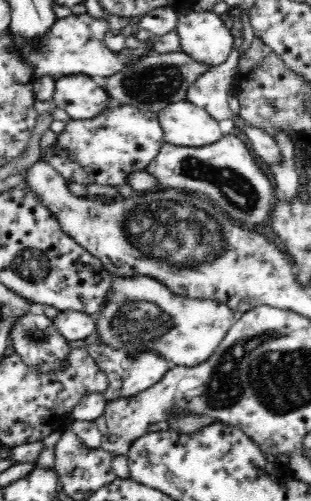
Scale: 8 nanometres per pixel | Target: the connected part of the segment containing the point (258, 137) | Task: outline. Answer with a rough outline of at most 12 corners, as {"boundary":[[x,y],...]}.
{"boundary":[[232,113],[234,126],[248,138],[248,148],[269,166],[281,159],[266,131]]}

